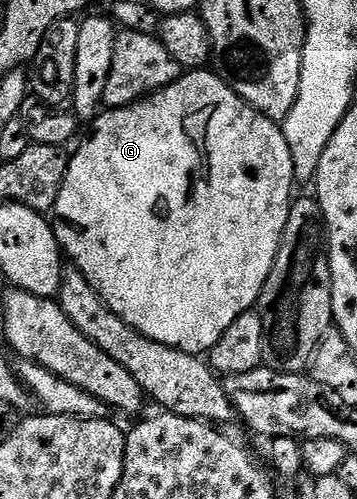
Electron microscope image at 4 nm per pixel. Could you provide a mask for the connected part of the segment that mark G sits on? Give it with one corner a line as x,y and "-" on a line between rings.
207,68
192,69
190,72
180,73
176,82
169,84
163,90
156,90
154,94
149,94
145,98
140,98
139,101
134,102
131,106
117,106
104,109
102,113
90,123
90,126
92,125
91,135
76,148
75,155
73,153
70,155
67,171
65,172
65,180
61,184
61,192
57,196
53,211
54,217
59,217
57,220
54,219
53,225
55,228
55,239
59,241
60,251
66,255
70,265
74,267
74,269
83,273
85,280
99,293
100,300
102,300
122,322
132,326
141,337
148,338
149,340
157,340
157,344
165,344
169,348
177,348
181,352
194,354
196,356
203,356
210,352
217,344
217,340
221,340
225,328
229,328
229,324
233,324
233,320
237,320
237,316
241,316
246,310
252,309
252,307
258,303
259,294
263,290
265,280
269,276
269,272
275,263
279,245
283,242
283,233
287,227
291,203
293,201
291,186
294,187
296,185
293,159
289,154
289,146
285,144
282,125
275,122
272,118
266,118
261,112
257,112
248,102
243,101
226,81
222,82
217,75
210,74
208,70

